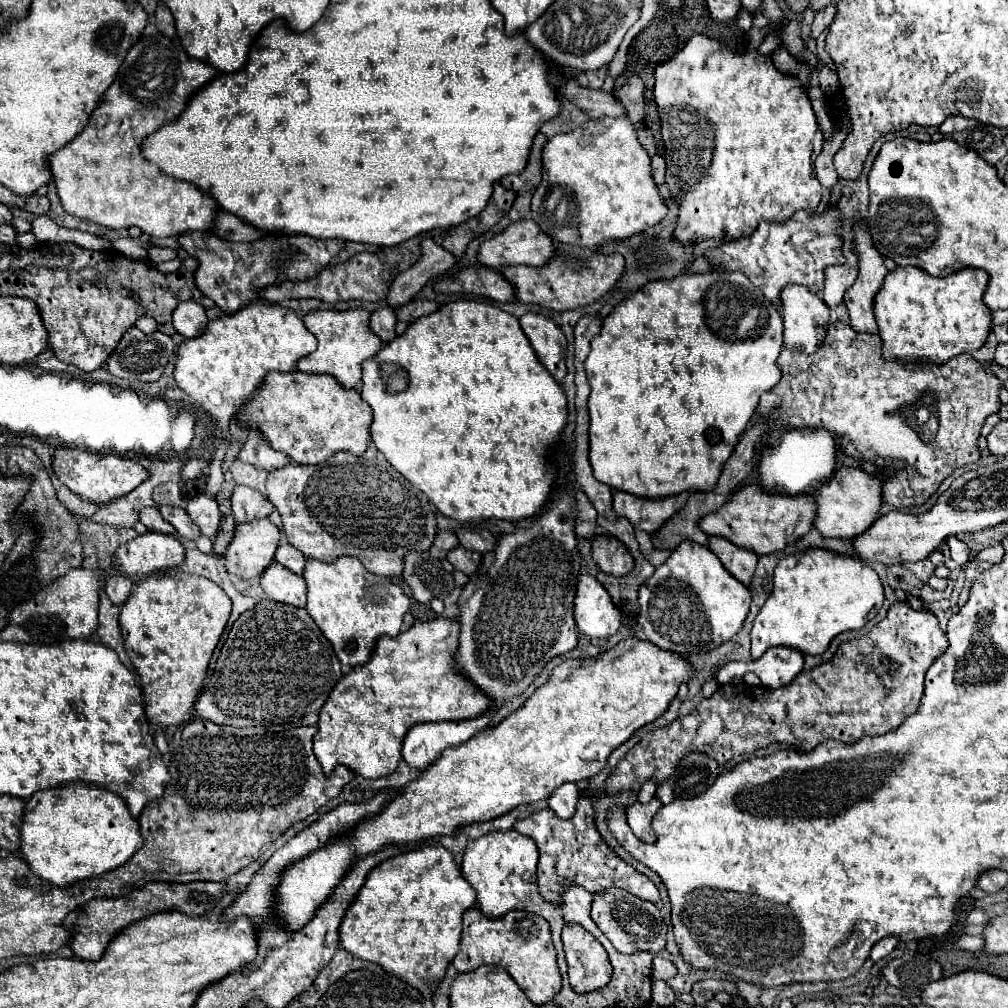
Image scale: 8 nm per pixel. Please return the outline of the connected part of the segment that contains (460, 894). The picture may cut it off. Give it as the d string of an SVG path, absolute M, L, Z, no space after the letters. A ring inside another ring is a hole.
M443 846L403 852L373 868L355 894L339 926L339 942L355 958L379 964L385 972L431 996L459 952L461 916L475 904L475 890Z

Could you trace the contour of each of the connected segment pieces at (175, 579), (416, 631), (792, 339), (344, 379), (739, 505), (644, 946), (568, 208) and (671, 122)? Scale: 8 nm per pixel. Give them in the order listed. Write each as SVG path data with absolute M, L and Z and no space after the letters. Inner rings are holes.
M169 570L163 576L149 576L133 588L129 600L121 608L119 626L125 640L125 652L135 672L139 674L139 684L145 700L145 716L149 722L167 730L171 726L187 724L193 718L195 700L203 690L209 660L221 640L229 614L231 600L215 582L195 574L185 574L181 570Z
M435 618L435 620L429 620L429 622L413 624L407 632L401 632L401 634L397 634L395 638L391 638L391 636L381 636L381 638L377 640L377 646L375 646L375 650L373 650L371 660L369 660L367 664L363 664L363 666L355 666L347 676L343 676L343 678L339 680L339 684L331 690L331 696L327 698L327 704L323 704L323 708L321 708L321 712L319 712L319 722L317 722L319 730L317 730L315 738L313 738L313 750L315 750L317 760L319 760L321 766L323 766L323 772L325 772L325 774L331 774L335 766L343 764L343 766L351 768L355 774L359 774L359 776L363 776L363 778L381 778L381 776L387 776L387 774L395 772L397 766L399 766L399 762L401 762L401 744L403 744L403 738L405 738L405 734L409 732L411 726L415 726L415 724L419 724L419 722L463 720L463 718L469 720L469 718L475 718L475 716L485 714L485 712L491 708L493 700L487 696L487 692L483 692L479 686L475 686L471 680L467 680L465 674L461 674L459 666L455 664L457 644L459 644L459 622L457 622L457 620L449 620L449 618Z
M789 284L781 292L785 348L811 354L825 338L829 308L821 296L807 292L801 284ZM817 338L817 342L815 342Z
M363 308L315 310L309 312L303 322L317 338L317 350L299 360L297 370L307 374L331 374L343 388L357 388L361 382L361 364L383 348L383 342L371 332L369 312Z
M759 484L739 488L723 508L701 518L699 528L707 536L721 536L739 548L753 550L755 554L771 554L783 550L787 544L797 542L813 528L815 498L813 496L779 496L763 490Z
M609 888L601 896L593 898L591 918L599 926L599 930L611 940L611 944L623 952L633 954L639 950L647 952L661 952L667 942L667 920L663 918L657 904L645 902L637 896L631 896L629 892L621 888Z
M629 118L589 120L567 134L553 136L543 150L543 182L531 200L531 218L557 242L579 244L597 250L603 244L625 240L645 228L659 224L669 208L659 196L659 188L651 174L651 158L637 140L637 132Z
M695 34L681 52L655 68L653 96L661 118L667 186L671 192L683 196L675 200L679 204L679 216L673 236L679 242L687 244L707 238L731 242L749 236L761 220L787 222L797 210L819 214L831 202L831 190L819 184L813 168L821 152L823 132L817 124L807 88L799 84L797 76L779 72L771 56L759 56L757 50L735 54L719 40ZM699 146L711 150L709 168L699 168Z

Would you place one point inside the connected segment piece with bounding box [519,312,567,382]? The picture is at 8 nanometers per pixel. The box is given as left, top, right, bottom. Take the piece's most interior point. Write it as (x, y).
(548, 341)

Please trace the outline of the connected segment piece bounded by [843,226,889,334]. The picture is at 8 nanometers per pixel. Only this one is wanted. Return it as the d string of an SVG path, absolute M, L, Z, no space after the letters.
M855 226L855 252L859 256L859 276L855 284L845 292L845 306L849 312L849 326L857 332L871 332L875 334L877 322L873 314L873 298L879 292L887 268L883 264L881 254L873 248L871 236L867 234L865 226Z

